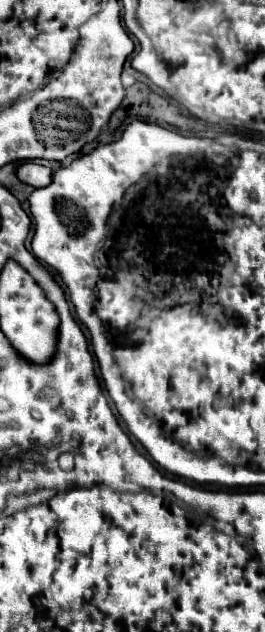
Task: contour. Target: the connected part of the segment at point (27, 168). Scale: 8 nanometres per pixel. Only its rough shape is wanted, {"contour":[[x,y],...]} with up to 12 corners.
{"contour":[[32,161],[18,165],[16,175],[32,187],[52,183],[52,171]]}

